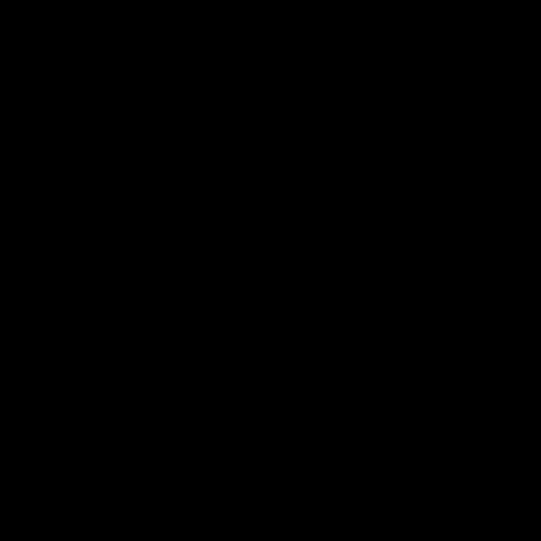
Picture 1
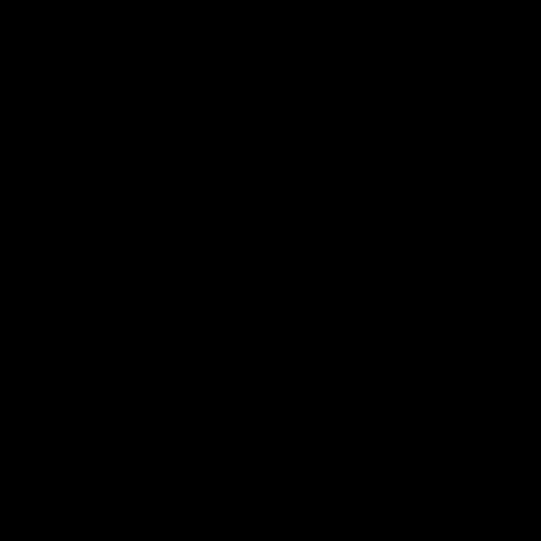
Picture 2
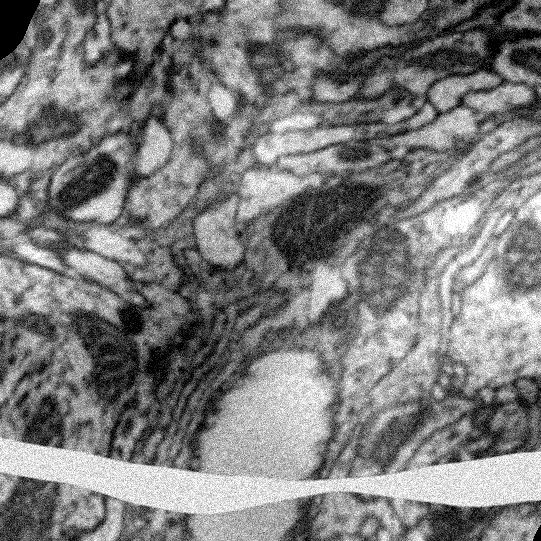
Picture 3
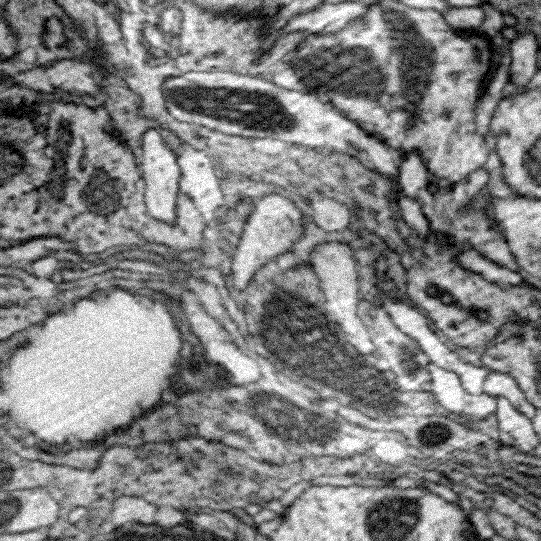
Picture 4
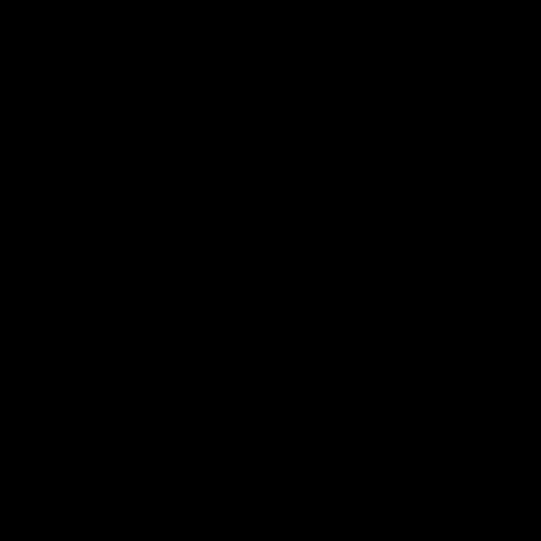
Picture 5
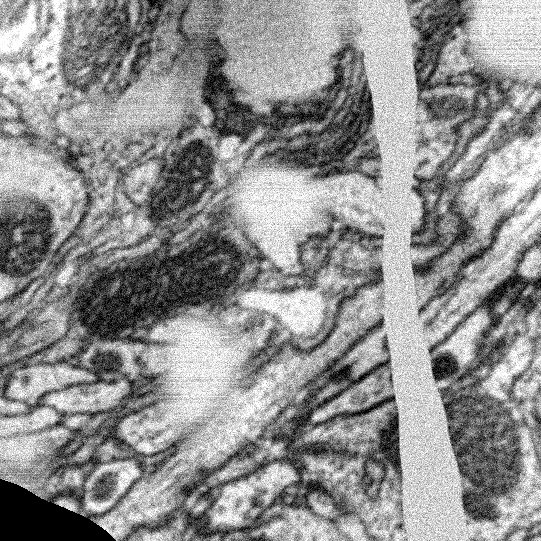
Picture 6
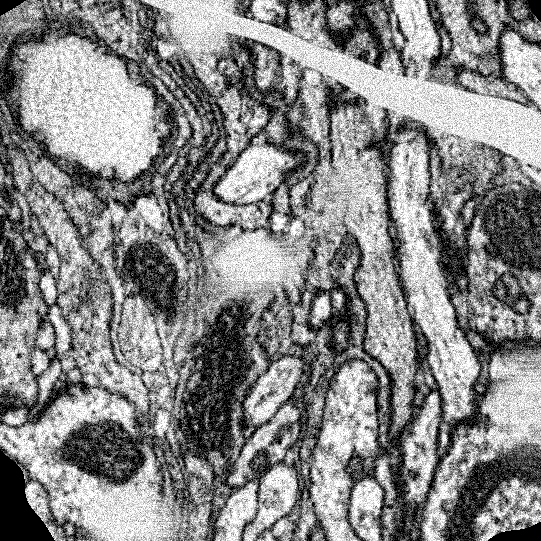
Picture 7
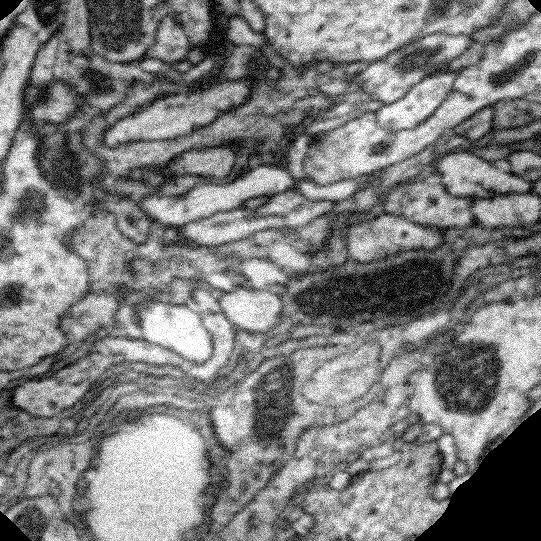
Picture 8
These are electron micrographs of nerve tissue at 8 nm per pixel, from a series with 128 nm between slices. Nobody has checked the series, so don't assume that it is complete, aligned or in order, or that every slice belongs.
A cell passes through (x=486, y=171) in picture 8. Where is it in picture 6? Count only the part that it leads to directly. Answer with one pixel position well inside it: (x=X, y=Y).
(x=89, y=398)

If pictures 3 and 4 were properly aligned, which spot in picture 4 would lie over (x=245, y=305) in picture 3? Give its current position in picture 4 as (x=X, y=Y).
(x=222, y=264)

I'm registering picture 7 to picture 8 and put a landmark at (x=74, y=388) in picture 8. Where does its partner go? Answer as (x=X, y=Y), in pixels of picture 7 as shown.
(x=199, y=74)

